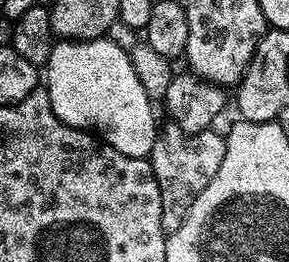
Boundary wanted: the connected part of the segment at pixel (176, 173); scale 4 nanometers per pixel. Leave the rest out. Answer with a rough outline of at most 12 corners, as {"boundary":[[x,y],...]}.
{"boundary":[[158,130],[149,160],[168,235],[225,159],[224,134]]}

